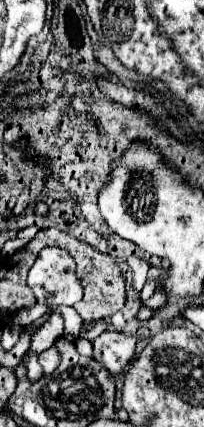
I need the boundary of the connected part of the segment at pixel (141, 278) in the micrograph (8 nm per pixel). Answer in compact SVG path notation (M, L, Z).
M138 259L136 263L130 265L130 269L134 273L134 287L136 287L136 291L142 291L142 285L146 283L146 273L150 269L148 259Z

